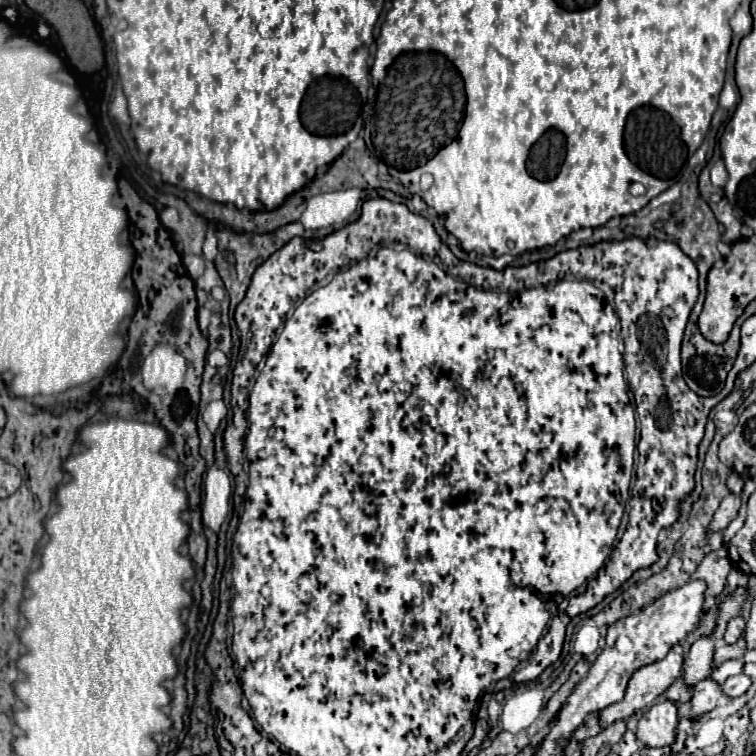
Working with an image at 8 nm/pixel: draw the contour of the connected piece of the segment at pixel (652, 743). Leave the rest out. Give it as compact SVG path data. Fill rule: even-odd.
M661 702L647 710L637 726L637 738L649 748L663 748L675 742L677 708L673 702Z

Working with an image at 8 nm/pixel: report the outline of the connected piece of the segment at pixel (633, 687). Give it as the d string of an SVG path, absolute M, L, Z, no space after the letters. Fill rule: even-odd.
M671 650L663 660L639 668L629 680L625 698L617 704L611 704L599 714L601 726L613 724L615 720L625 720L633 712L651 706L679 678L681 670L683 670L683 654L677 650Z

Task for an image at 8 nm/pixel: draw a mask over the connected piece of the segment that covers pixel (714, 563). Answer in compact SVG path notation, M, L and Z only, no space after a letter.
M721 546L721 550L709 552L703 558L703 562L693 572L693 578L707 582L707 592L705 592L707 596L719 596L727 586L729 570L731 570L729 554L727 554L727 548Z

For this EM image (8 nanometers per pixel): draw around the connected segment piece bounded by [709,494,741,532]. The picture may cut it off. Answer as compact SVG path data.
M729 494L729 496L721 502L721 506L717 508L717 512L715 512L715 516L713 516L713 522L711 522L709 530L711 530L711 532L725 530L725 528L729 526L729 522L737 516L739 508L741 508L741 496Z

